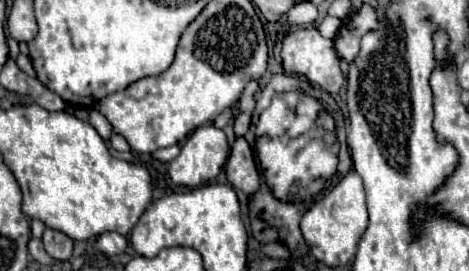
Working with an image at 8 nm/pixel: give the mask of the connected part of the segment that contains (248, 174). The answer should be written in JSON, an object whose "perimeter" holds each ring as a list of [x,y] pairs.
{"perimeter":[[[235,138],[225,164],[225,176],[233,188],[243,190],[247,196],[257,192],[259,174],[257,174],[251,146],[247,144],[245,138]]]}

